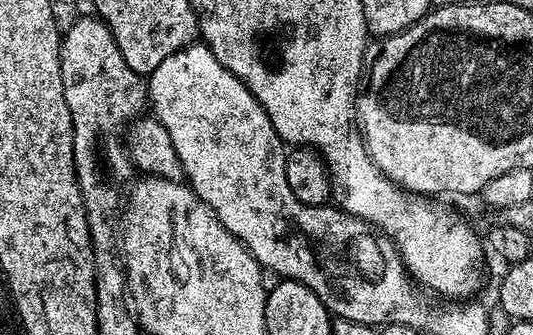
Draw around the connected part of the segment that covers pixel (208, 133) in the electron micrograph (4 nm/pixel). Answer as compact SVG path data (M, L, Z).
M191 45L182 51L172 53L164 61L160 61L160 65L149 75L148 103L151 108L154 106L153 118L158 119L160 125L164 125L164 129L168 129L168 137L172 137L176 157L180 157L180 165L184 169L189 186L197 193L198 198L213 211L215 217L248 248L250 256L258 262L258 266L267 272L269 270L275 271L282 279L294 279L298 283L304 284L308 289L312 289L312 293L316 293L316 297L320 297L320 301L328 312L336 313L337 318L340 319L350 319L350 257L360 257L360 243L375 243L379 236L361 221L348 221L347 216L333 206L309 207L296 201L296 197L292 197L292 189L288 189L288 180L284 177L284 161L286 160L284 140L276 133L272 121L266 116L265 109L258 104L253 93L227 67L220 65L220 61L216 61L216 57L209 47Z

